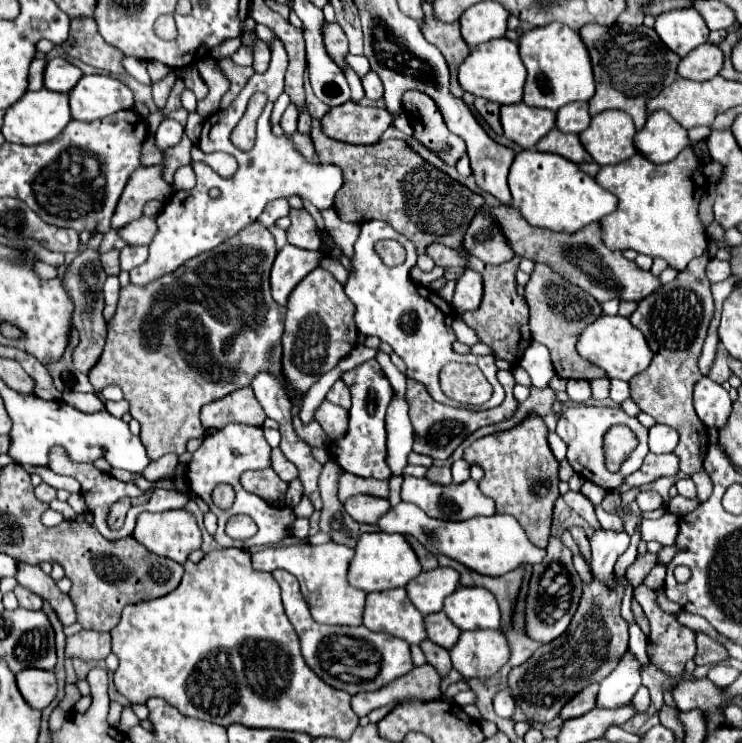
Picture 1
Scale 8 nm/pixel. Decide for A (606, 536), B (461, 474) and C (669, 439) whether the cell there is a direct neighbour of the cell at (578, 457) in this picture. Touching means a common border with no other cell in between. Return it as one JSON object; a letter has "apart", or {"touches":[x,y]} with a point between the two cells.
{"A":"apart","B":"apart","C":{"touches":[647,441]}}

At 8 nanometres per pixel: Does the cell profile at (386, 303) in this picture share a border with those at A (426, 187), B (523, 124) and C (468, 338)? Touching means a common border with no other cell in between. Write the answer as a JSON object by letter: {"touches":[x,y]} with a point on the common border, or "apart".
{"A":{"touches":[395,230]},"B":"apart","C":{"touches":[452,327]}}

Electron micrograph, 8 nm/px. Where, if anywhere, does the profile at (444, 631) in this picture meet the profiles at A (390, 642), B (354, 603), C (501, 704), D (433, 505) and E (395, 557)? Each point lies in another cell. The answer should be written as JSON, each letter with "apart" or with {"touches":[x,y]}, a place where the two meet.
{"A":"apart","B":"apart","C":"apart","D":"apart","E":"apart"}

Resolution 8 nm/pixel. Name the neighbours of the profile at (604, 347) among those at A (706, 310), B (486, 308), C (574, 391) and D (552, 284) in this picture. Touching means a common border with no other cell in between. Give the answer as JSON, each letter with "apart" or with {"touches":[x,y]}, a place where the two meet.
{"A":{"touches":[647,344]},"B":"apart","C":"apart","D":{"touches":[586,358]}}

